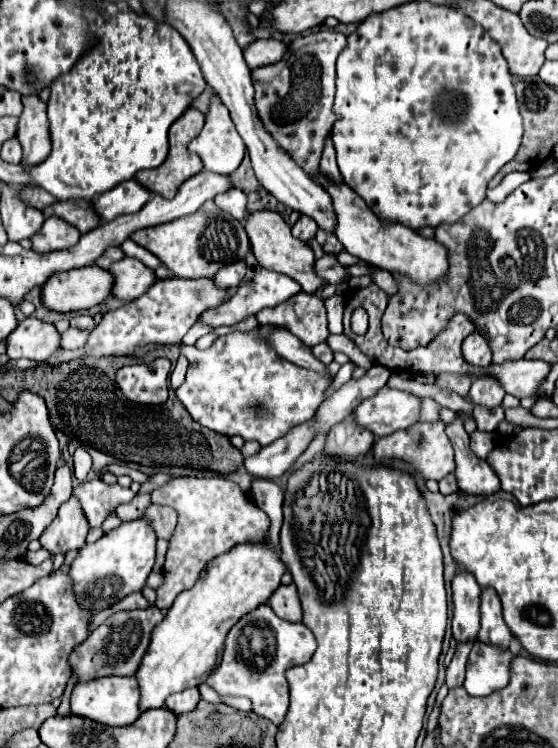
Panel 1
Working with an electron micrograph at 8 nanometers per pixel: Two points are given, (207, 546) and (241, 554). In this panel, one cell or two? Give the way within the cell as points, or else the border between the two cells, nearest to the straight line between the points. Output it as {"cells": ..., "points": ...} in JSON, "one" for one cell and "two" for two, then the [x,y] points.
{"cells":"two","points":[[200,573],[207,567],[209,562],[212,562],[212,559],[226,553],[226,551],[234,548],[237,544],[265,540]]}

